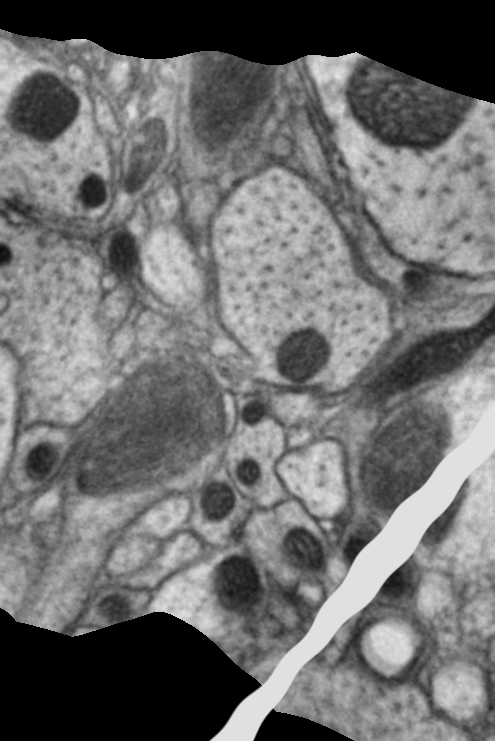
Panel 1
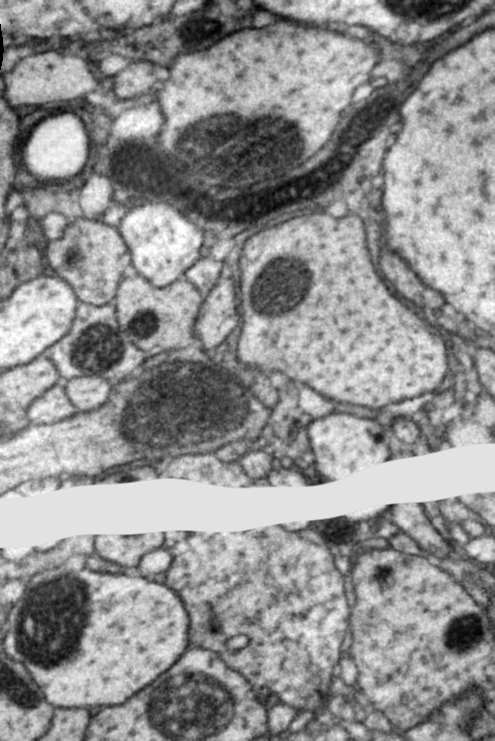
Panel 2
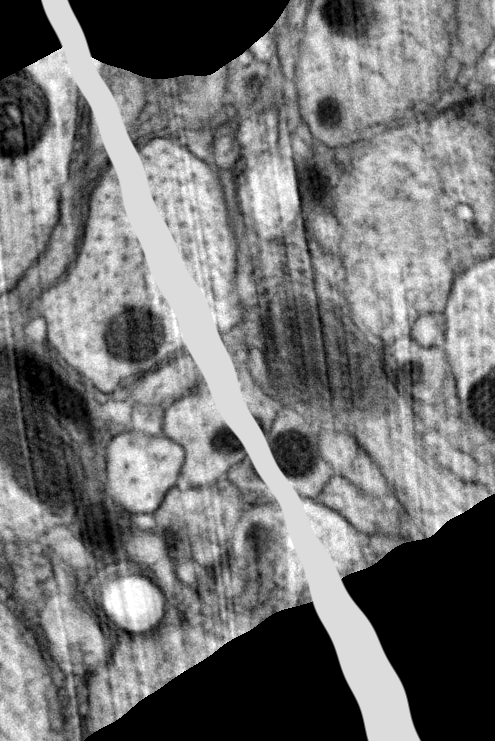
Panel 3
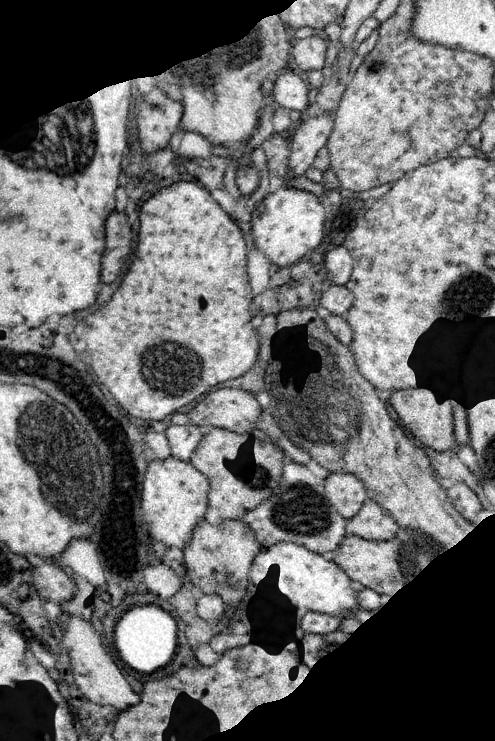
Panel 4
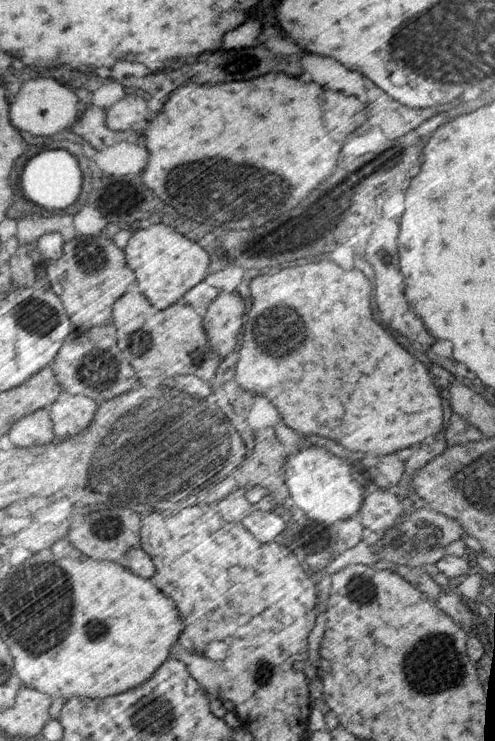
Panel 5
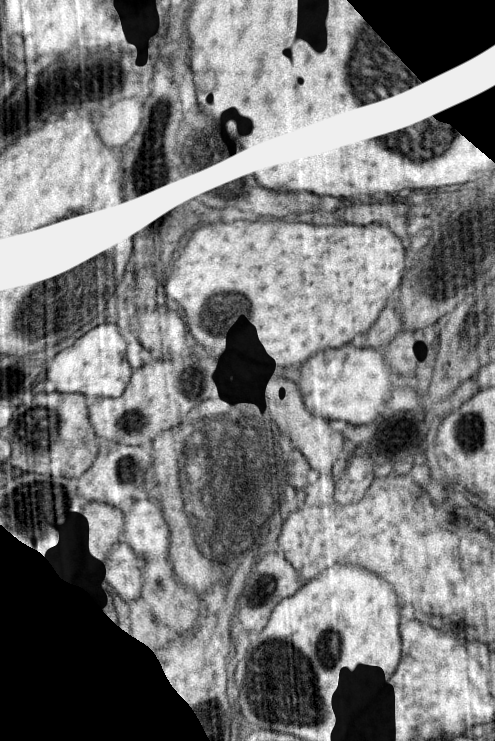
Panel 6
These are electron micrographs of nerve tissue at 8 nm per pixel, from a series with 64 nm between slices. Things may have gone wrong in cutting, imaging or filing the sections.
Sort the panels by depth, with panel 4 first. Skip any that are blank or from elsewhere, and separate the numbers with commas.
4, 2, 3, 5, 1, 6

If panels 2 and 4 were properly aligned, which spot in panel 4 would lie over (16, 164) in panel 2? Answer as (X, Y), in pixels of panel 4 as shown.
(182, 675)

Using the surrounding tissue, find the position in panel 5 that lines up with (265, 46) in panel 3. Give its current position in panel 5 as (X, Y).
(456, 568)

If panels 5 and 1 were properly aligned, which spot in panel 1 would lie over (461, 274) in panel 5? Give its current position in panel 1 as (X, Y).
(425, 203)

